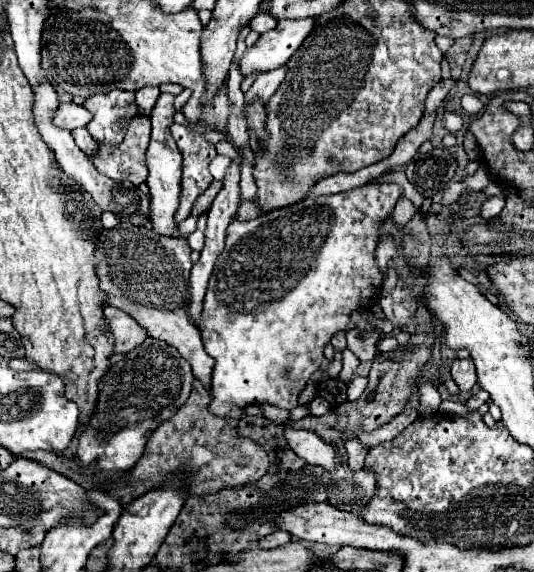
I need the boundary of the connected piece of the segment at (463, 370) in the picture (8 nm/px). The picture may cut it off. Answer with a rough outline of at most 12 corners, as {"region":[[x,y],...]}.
{"region":[[455,359],[451,377],[463,393],[477,383],[471,359]]}

